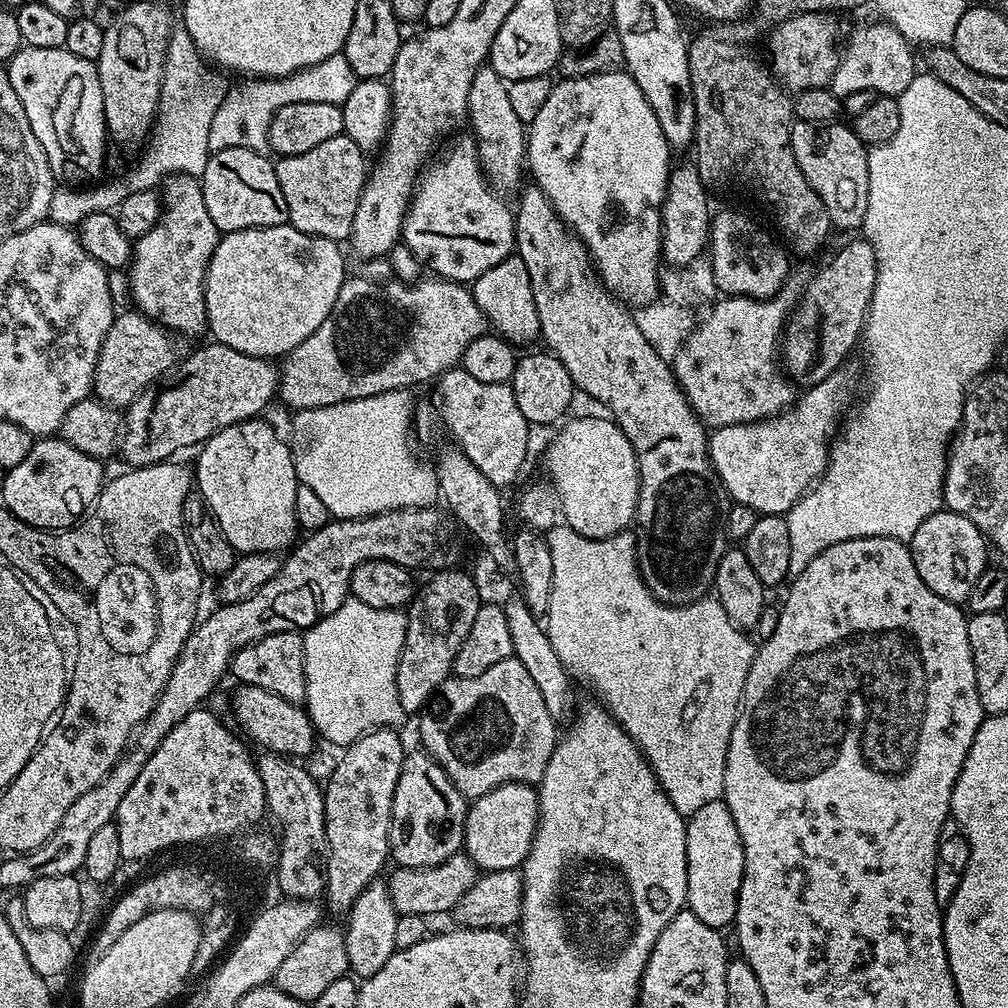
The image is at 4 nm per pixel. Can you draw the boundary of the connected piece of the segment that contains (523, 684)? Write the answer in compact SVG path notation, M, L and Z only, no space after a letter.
M514 658L497 662L474 678L449 676L419 713L418 719L423 751L446 770L450 782L454 782L466 798L481 796L503 784L539 785L558 739L558 725L550 718L538 686L531 680L526 666Z

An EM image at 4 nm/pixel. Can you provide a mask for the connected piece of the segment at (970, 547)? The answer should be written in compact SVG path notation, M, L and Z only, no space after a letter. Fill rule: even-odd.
M941 510L926 518L926 522L914 530L910 547L918 578L922 578L938 598L946 598L952 604L963 605L967 601L970 590L974 590L974 582L978 582L990 564L990 544L984 533L970 518L957 512Z

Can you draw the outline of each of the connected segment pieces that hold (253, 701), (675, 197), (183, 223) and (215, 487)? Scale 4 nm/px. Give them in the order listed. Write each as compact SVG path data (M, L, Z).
M240 684L237 689L232 696L232 708L240 723L239 731L253 745L261 744L261 749L289 758L304 758L300 756L311 754L312 747L318 744L318 733L301 705L286 702L286 698L278 698L278 694L270 694L270 690L262 690L258 686Z
M691 163L673 167L668 173L668 189L660 207L662 238L660 254L663 263L672 270L683 270L706 252L710 244L709 189L705 188L698 170Z
M177 174L170 176L162 185L162 211L155 226L142 234L134 242L130 267L127 269L128 288L132 291L135 311L148 316L156 324L162 325L173 334L181 337L196 336L208 327L206 318L206 298L204 297L204 279L210 266L210 258L221 238L221 232L214 226L210 213L206 211L206 202L202 198L200 180L194 176Z
M253 418L243 420L241 424L219 428L210 439L204 441L196 454L194 484L198 489L198 495L207 502L208 509L218 522L222 534L237 553L275 552L280 554L293 547L298 536L294 518L294 494L298 481L296 479L296 457L289 441L287 444L264 421L264 418Z

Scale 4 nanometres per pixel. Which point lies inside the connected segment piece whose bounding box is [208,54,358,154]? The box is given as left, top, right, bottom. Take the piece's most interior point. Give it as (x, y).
(243, 121)

